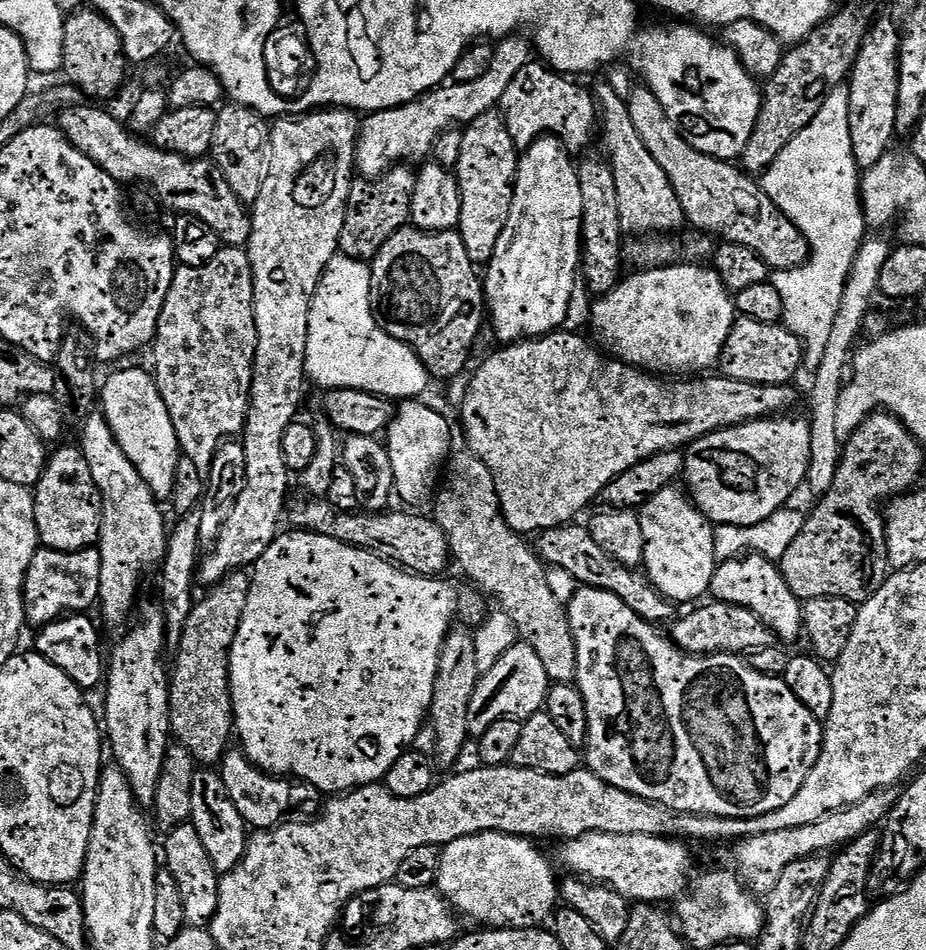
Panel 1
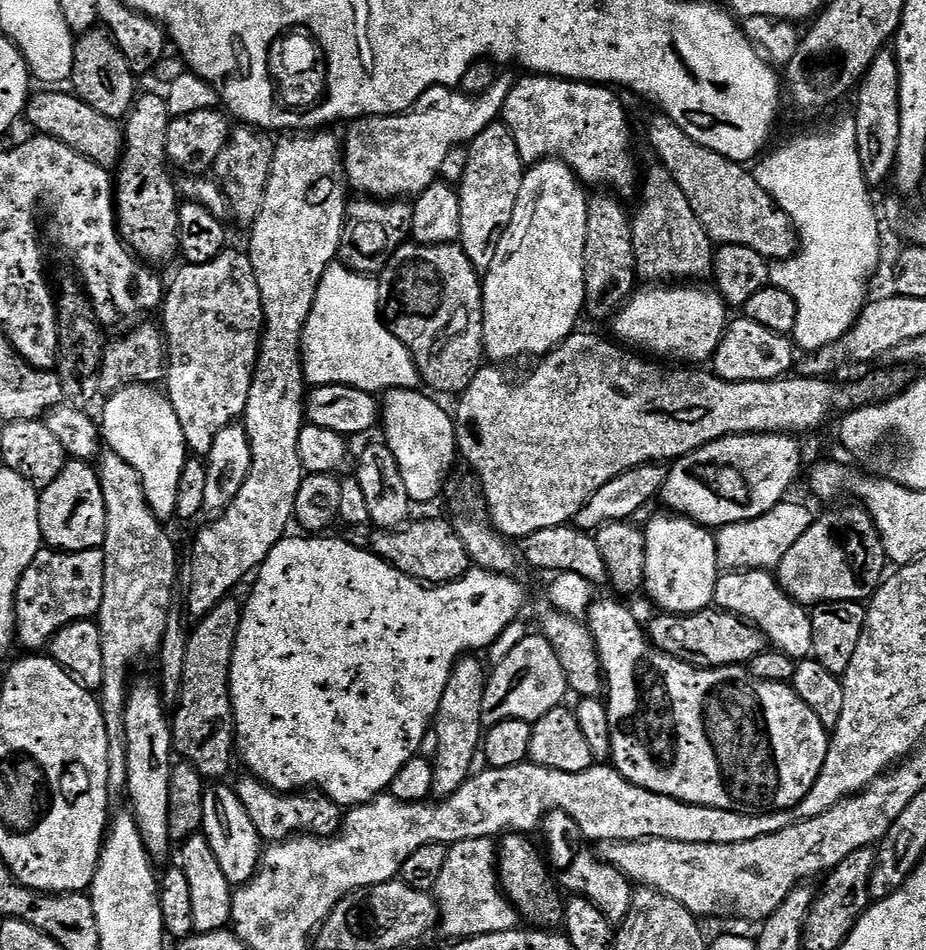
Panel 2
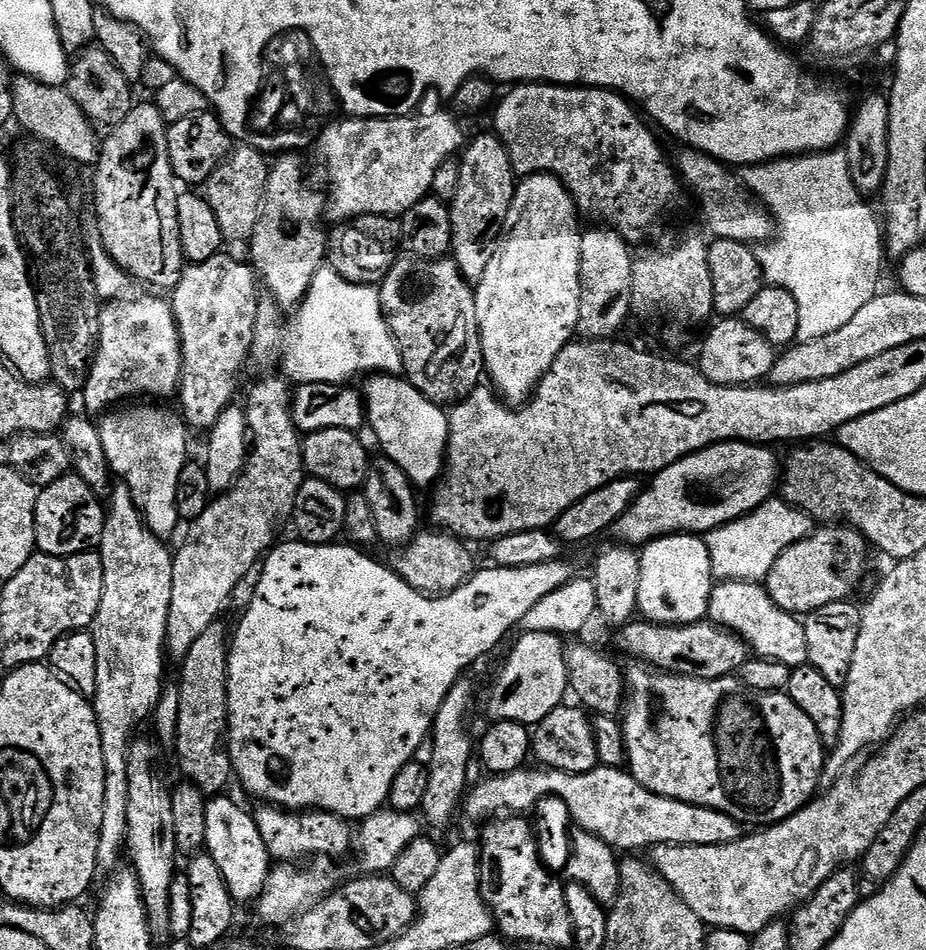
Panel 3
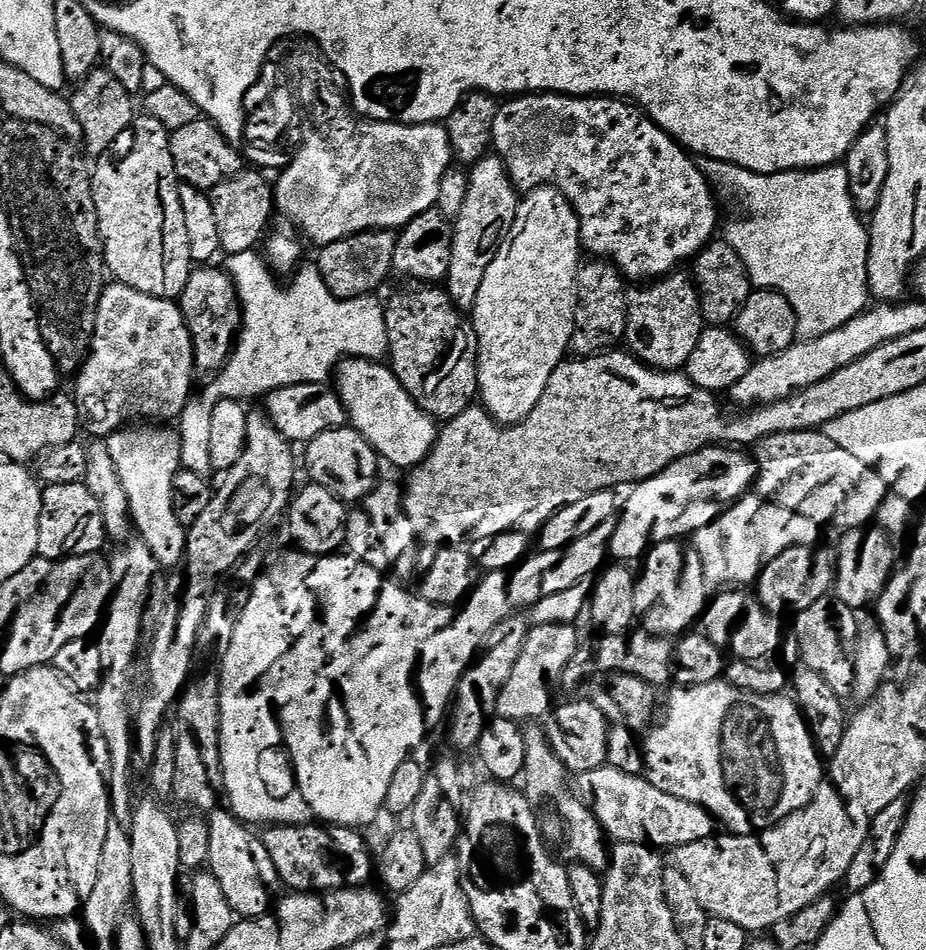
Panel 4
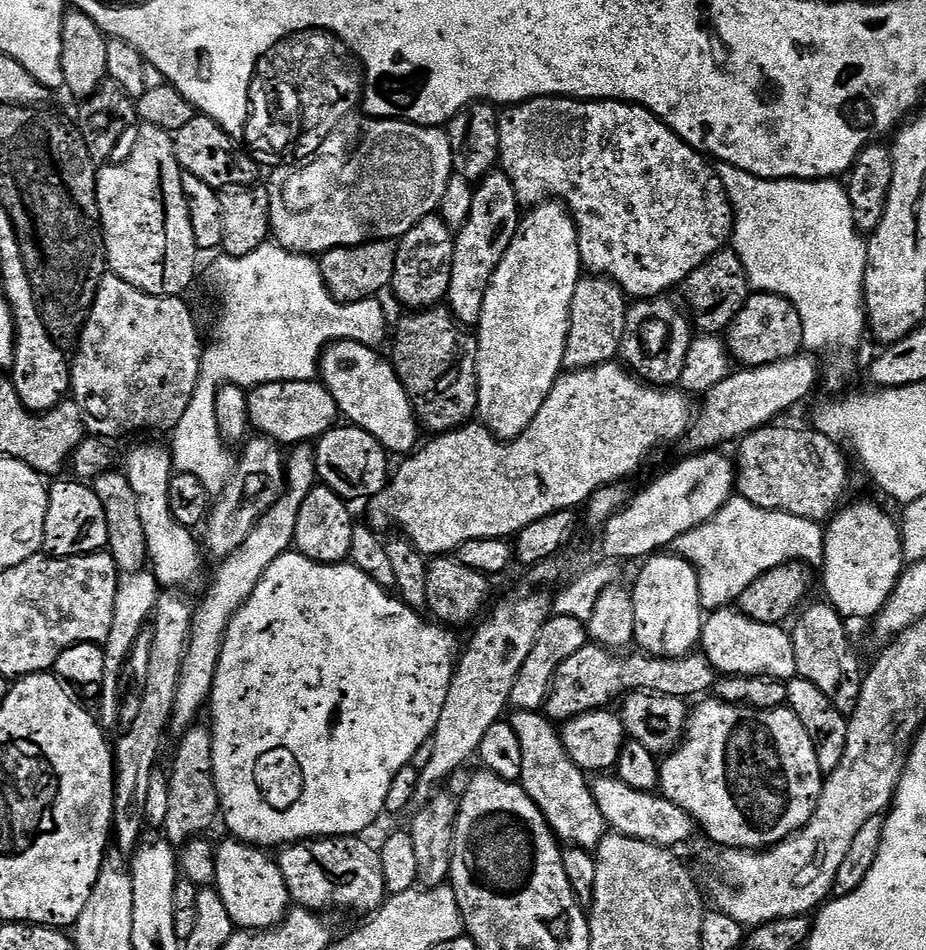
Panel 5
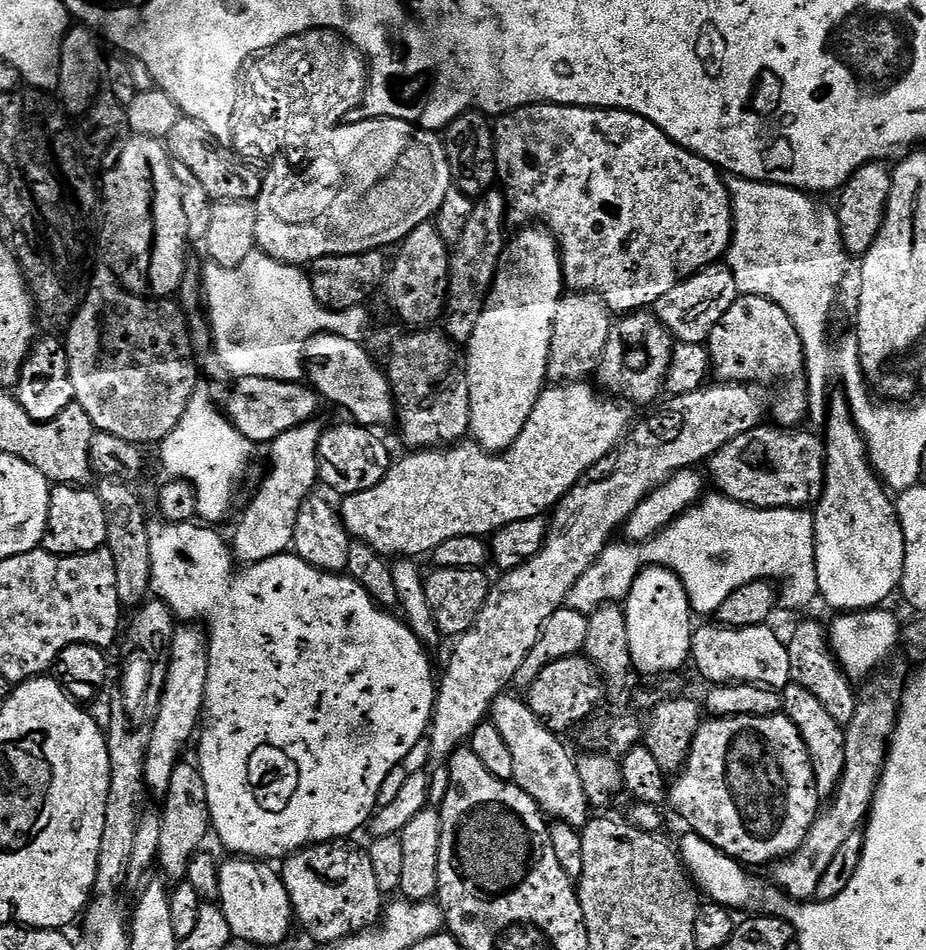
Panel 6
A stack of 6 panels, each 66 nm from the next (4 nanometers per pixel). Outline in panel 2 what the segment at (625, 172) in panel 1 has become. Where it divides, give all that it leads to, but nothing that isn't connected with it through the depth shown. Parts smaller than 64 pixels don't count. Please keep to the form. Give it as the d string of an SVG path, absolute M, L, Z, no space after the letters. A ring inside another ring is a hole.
M655 167L649 170L644 197L636 213L630 216L635 275L644 282L692 282L695 276L707 277L712 270L714 244L703 232L682 190L667 170Z

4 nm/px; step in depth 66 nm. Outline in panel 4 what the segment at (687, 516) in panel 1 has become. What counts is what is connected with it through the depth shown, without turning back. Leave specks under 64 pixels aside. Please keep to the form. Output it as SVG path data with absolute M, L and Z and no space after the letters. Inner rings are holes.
M674 540L653 544L648 555L643 557L644 569L638 572L636 582L636 611L642 621L643 631L651 636L679 637L704 615L710 589L704 582L702 562L696 551L687 547L684 549L682 545Z

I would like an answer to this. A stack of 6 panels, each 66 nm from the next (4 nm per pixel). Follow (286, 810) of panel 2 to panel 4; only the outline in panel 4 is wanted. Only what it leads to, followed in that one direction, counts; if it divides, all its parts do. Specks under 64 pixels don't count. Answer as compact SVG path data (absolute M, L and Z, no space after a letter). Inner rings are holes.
M281 824L267 829L262 839L270 858L274 862L274 870L279 879L289 884L289 889L296 892L311 893L316 890L335 890L337 888L359 888L367 885L374 876L374 856L368 853L368 844L360 837L361 833L354 828L337 828L315 824Z

